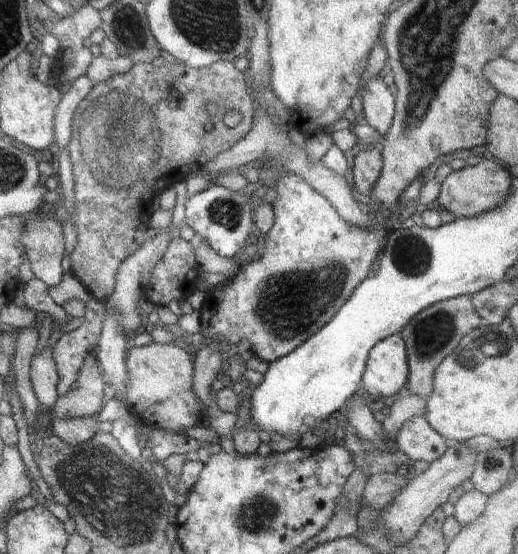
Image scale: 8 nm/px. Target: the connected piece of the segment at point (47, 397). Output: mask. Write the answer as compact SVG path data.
M42 348L36 352L30 365L32 388L38 402L45 405L47 411L59 396L56 384L59 376L52 353L53 348Z

